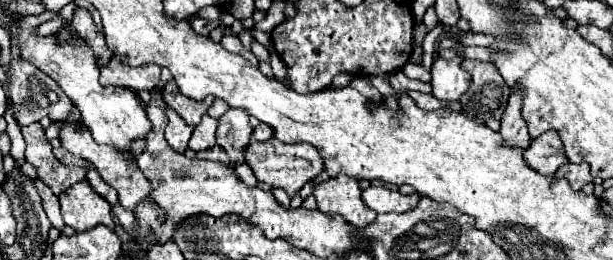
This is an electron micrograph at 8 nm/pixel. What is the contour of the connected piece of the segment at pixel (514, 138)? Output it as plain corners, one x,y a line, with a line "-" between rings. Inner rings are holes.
517,83
511,89
509,95
509,103
507,109
501,117
501,135
503,135
503,145
511,145
511,147
523,147
527,149
527,145
531,145
531,137
527,131
527,123
521,115
521,107
523,107
523,87

